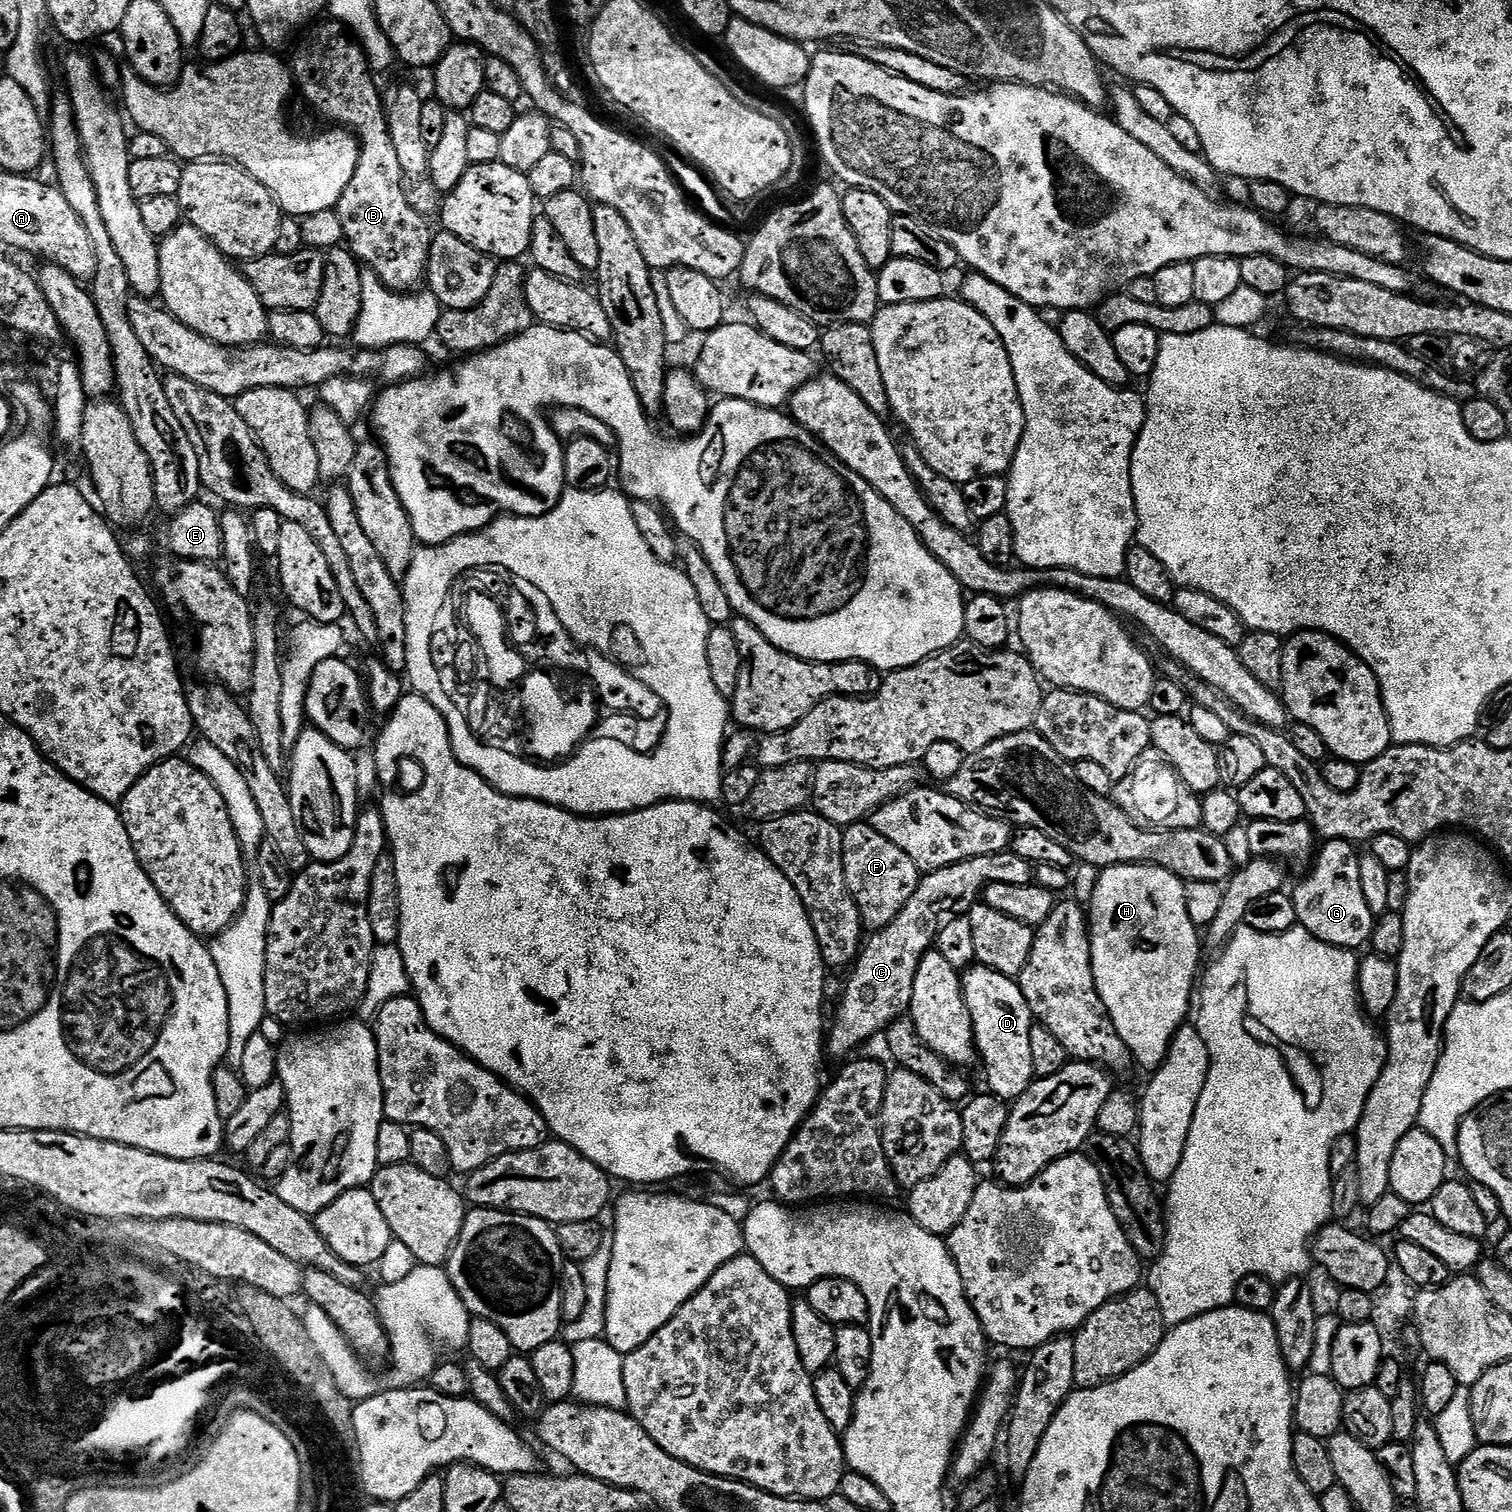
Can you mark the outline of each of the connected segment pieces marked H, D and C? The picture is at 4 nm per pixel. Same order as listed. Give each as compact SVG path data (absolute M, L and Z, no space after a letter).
M1119 864L1113 868L1105 868L1099 873L1096 880L1096 889L1092 892L1092 912L1090 908L1090 935L1092 938L1092 969L1094 970L1094 982L1096 983L1096 993L1102 998L1106 1006L1108 1016L1114 1022L1114 1030L1126 1042L1130 1050L1133 1061L1137 1065L1141 1064L1148 1074L1159 1068L1161 1062L1166 1058L1168 1048L1172 1045L1172 1036L1183 1028L1189 1019L1188 1007L1194 1004L1194 989L1198 984L1198 973L1200 968L1200 956L1202 957L1202 936L1190 922L1190 914L1186 914L1186 894L1184 893L1185 881L1179 880L1170 870L1162 870L1153 864Z
M973 966L963 973L964 1001L973 1020L975 1048L979 1059L984 1059L984 1076L988 1079L987 1091L999 1096L1005 1102L1014 1102L1032 1085L1034 1079L1034 1061L1030 1055L1030 1030L1034 1017L1019 983L1011 976L1003 976L993 968Z
M1009 850L996 855L980 855L958 864L925 873L918 889L898 917L884 929L871 933L861 947L840 1002L840 1021L826 1036L829 1057L851 1057L859 1044L881 1035L885 1028L909 1011L914 996L914 977L925 954L933 949L944 918L965 915L979 901L986 885L1003 882L1024 886L1033 883L1033 865Z

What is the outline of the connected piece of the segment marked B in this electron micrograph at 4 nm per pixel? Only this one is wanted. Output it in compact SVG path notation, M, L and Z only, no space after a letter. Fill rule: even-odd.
M331 18L325 20L325 24L317 23L299 41L300 49L297 50L296 57L290 60L290 71L294 77L295 87L304 95L305 102L322 119L329 120L329 125L339 126L351 132L360 141L358 170L354 170L350 186L346 186L334 209L338 218L342 218L344 244L348 251L356 255L361 265L367 271L373 272L391 292L412 294L425 283L428 274L428 251L432 245L434 228L428 225L431 224L429 217L419 216L410 207L410 202L406 202L406 177L398 162L398 154L394 151L394 142L390 142L386 100L382 92L380 96L380 88L375 80L377 77L372 65L368 63L368 56L360 47L359 40L349 32L345 24Z

